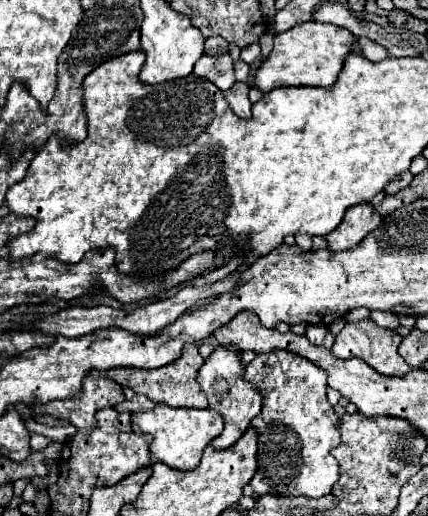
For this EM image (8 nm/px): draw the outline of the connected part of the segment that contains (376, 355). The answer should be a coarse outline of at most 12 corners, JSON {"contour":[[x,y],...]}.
{"contour":[[364,318],[346,324],[332,346],[338,358],[364,358],[386,376],[410,372],[402,336]]}

